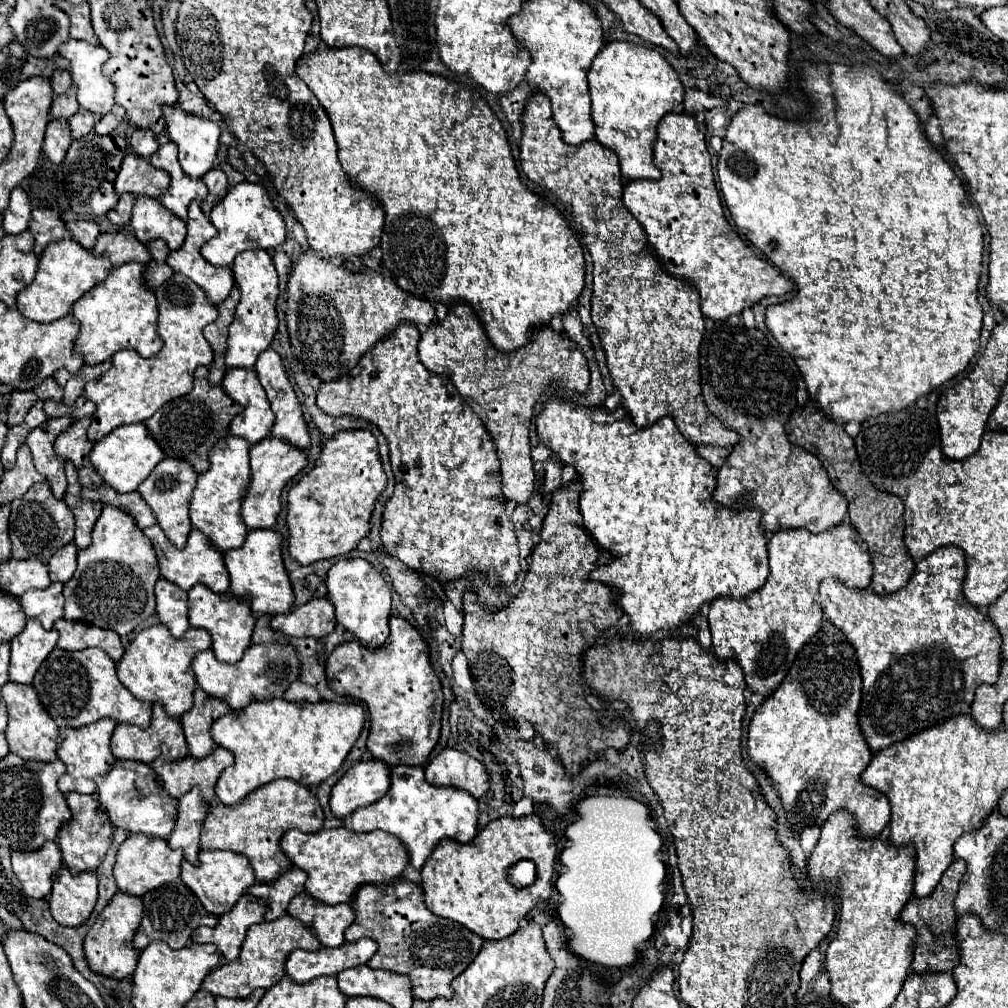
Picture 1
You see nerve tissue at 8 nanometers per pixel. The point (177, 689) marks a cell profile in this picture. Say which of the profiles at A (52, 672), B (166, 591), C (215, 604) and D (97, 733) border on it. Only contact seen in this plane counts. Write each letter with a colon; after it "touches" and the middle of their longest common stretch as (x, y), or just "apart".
A: touches (128, 688)
B: touches (171, 633)
C: touches (207, 632)
D: apart

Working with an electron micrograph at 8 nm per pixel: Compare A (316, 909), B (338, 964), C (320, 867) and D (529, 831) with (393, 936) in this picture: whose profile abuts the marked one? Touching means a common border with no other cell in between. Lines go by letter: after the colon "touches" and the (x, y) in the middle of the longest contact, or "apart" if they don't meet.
A: touches (352, 922)
B: touches (369, 938)
C: touches (374, 883)
D: touches (447, 917)

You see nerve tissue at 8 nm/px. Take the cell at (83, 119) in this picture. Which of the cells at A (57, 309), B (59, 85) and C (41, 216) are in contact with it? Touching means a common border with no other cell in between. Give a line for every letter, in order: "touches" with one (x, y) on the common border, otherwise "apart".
A: apart
B: apart
C: apart

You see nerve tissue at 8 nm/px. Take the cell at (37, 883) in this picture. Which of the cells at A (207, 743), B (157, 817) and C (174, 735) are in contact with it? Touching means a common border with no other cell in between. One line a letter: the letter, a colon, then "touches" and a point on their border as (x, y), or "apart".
A: apart
B: apart
C: apart

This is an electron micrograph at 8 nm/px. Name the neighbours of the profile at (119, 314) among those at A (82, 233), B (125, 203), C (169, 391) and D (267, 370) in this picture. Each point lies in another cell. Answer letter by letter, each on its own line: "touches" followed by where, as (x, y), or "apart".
A: apart
B: apart
C: touches (157, 332)
D: apart

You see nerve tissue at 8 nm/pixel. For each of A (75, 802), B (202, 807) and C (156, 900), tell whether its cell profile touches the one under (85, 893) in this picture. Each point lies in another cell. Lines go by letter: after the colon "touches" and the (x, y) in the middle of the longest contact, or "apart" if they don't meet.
A: touches (78, 872)
B: apart
C: apart

